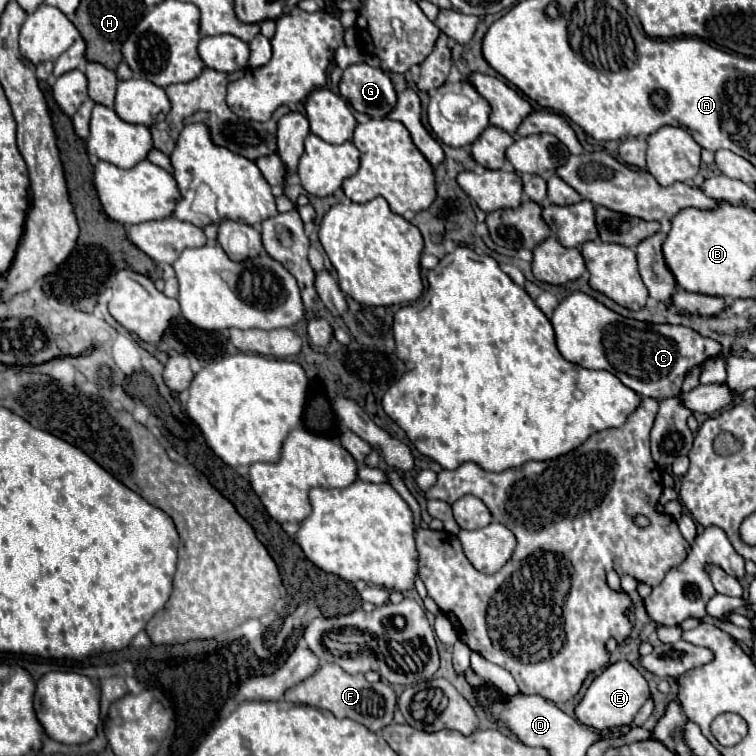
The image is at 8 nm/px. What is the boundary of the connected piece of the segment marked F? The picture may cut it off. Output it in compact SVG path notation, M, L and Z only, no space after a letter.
M322 663L314 675L288 689L284 699L296 705L312 705L312 707L328 709L336 717L354 719L356 723L362 723L374 733L392 723L392 715L396 709L396 695L390 685L382 681L368 683L364 675L348 675L344 669L336 667L336 663Z

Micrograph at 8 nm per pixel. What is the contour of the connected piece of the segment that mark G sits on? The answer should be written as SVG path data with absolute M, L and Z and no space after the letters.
M368 63L350 65L340 79L340 93L360 113L384 117L396 103L396 91L390 77Z

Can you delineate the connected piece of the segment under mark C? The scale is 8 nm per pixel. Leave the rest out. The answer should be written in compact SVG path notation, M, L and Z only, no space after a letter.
M574 291L562 299L550 321L556 331L558 351L564 359L586 369L606 369L626 387L658 401L678 395L686 373L694 365L702 365L722 353L722 345L718 341L702 337L690 327L628 319L582 291Z

